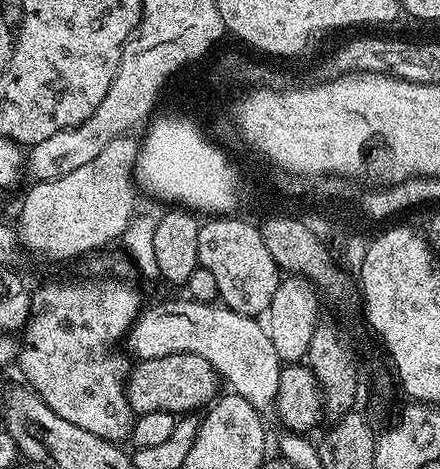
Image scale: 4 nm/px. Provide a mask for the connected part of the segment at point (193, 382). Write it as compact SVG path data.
M168 354L162 358L138 360L126 378L126 397L139 416L152 414L156 410L194 414L205 409L219 392L220 377L207 360L200 358L200 354Z

